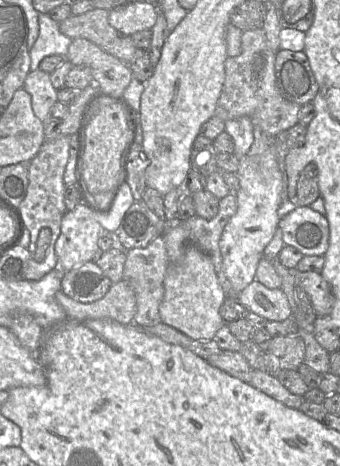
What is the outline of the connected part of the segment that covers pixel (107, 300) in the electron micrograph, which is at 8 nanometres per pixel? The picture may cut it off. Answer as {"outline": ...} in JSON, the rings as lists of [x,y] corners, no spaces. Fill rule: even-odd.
{"outline":[[[125,280],[112,284],[105,296],[91,303],[75,301],[60,289],[55,299],[71,321],[108,319],[120,324],[132,324],[136,313],[136,296]]]}

